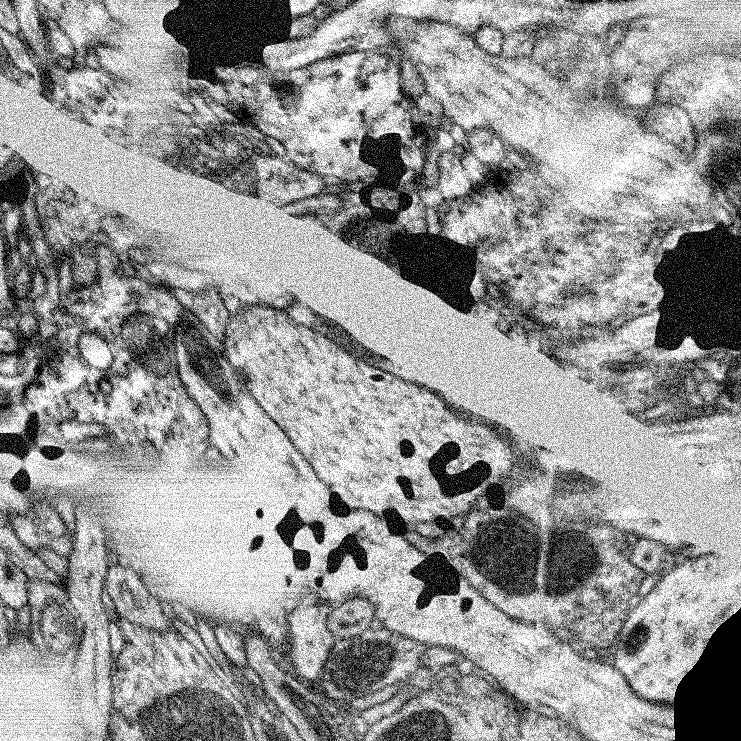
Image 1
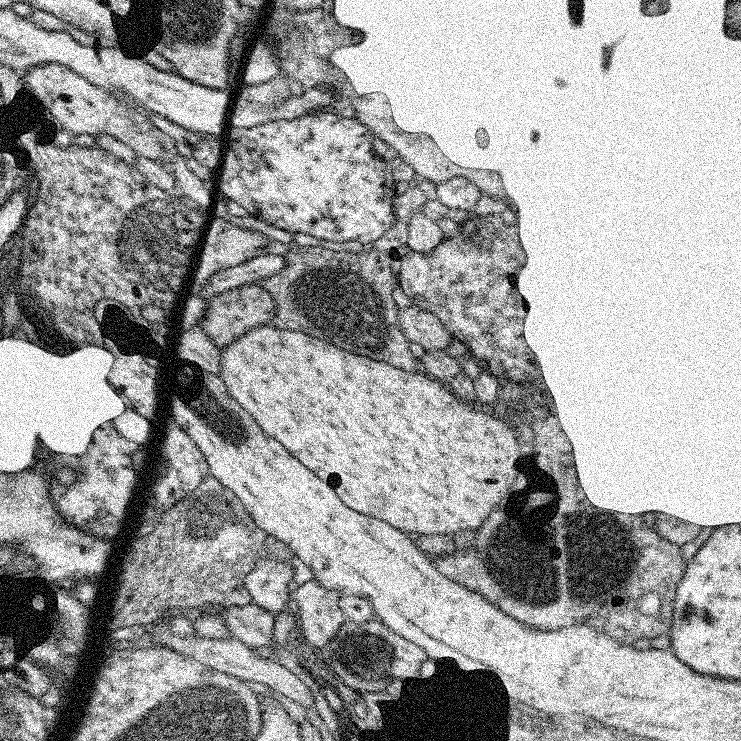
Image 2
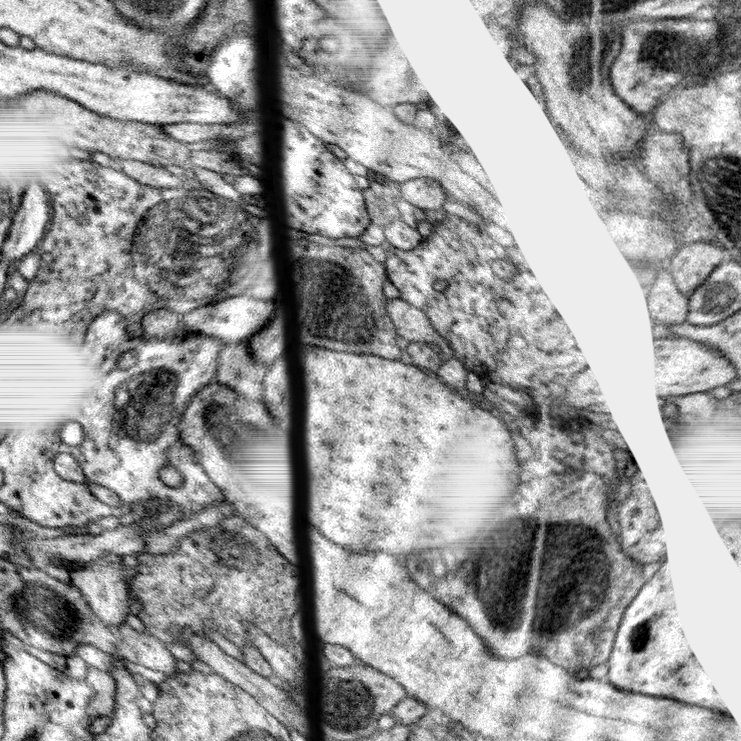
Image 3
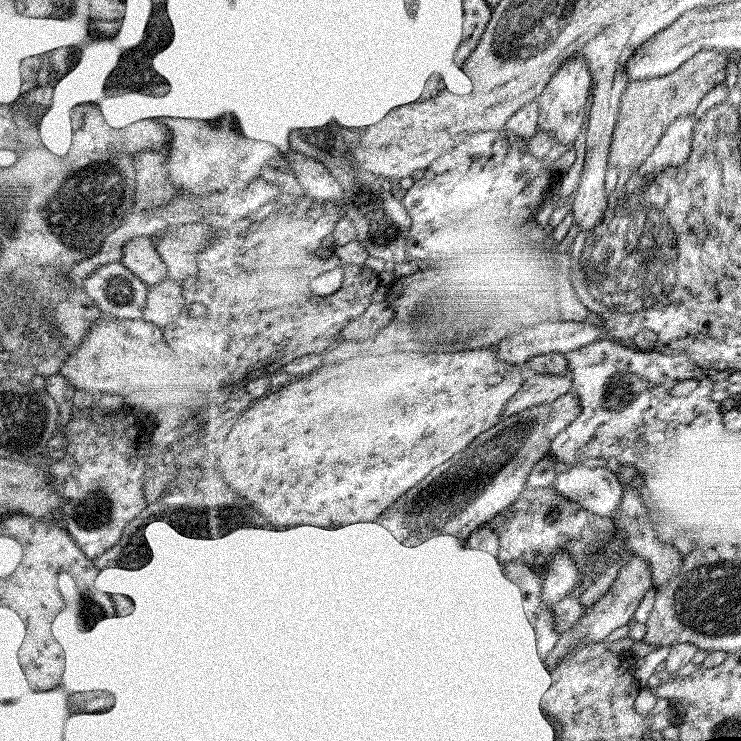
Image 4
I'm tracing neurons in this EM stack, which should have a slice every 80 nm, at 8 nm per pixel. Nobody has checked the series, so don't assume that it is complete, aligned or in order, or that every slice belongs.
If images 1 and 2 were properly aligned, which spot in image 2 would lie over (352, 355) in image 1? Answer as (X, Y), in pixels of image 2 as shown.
(355, 352)

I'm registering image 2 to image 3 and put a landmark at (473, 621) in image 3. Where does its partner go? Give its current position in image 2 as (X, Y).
(499, 600)

